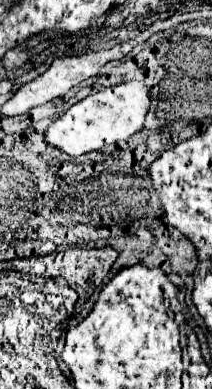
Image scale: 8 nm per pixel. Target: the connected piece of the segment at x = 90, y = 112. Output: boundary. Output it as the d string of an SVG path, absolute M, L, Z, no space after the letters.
M128 81L122 85L114 85L72 105L62 117L58 117L44 131L44 139L48 145L64 151L66 155L80 157L84 153L98 151L114 141L128 139L136 131L140 131L144 125L144 117L148 113L148 105L150 105L150 93L144 83Z

